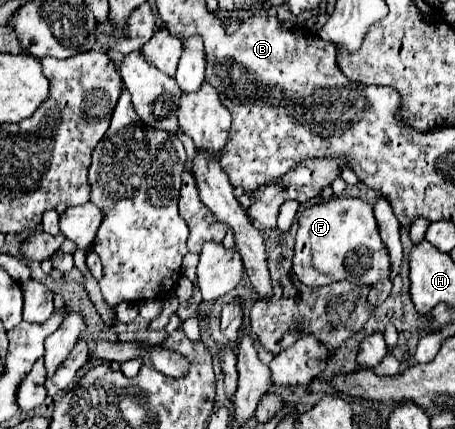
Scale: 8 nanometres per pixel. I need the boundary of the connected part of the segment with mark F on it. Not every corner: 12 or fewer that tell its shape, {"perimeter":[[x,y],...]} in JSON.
{"perimeter":[[335,197],[299,215],[307,287],[391,273],[373,207]]}

